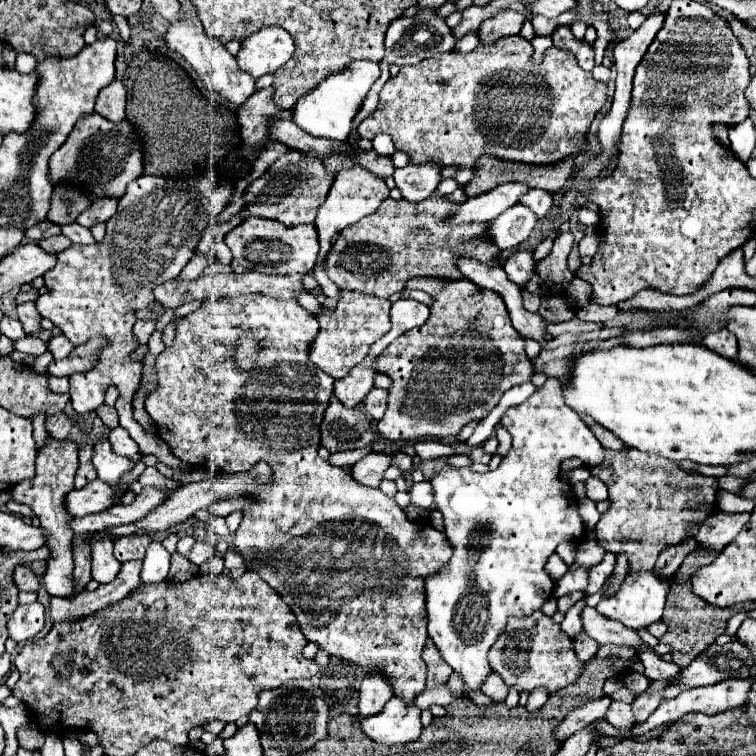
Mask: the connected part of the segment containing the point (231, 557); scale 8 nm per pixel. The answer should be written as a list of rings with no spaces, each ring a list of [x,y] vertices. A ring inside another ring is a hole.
[[[228,550],[224,554],[224,574],[228,574],[228,578],[240,578],[244,572],[246,572],[246,564],[242,556],[234,550]]]

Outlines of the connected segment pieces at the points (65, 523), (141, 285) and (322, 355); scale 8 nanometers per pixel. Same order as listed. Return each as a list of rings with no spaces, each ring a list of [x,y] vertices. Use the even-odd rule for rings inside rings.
[[[48,436],[46,444],[38,450],[36,456],[36,476],[12,488],[12,500],[30,506],[40,520],[40,528],[46,532],[46,546],[50,548],[50,558],[42,582],[50,596],[62,596],[62,598],[74,598],[78,594],[76,580],[72,576],[74,570],[74,560],[72,560],[74,532],[70,528],[72,516],[68,516],[64,510],[64,494],[68,494],[68,490],[72,490],[74,486],[76,466],[78,466],[78,444],[74,440],[56,440],[54,436]]]
[[[206,174],[200,178],[192,178],[186,182],[176,182],[160,176],[140,176],[134,182],[128,184],[126,194],[120,198],[118,212],[106,222],[106,236],[98,246],[78,246],[72,244],[70,248],[60,252],[58,264],[44,274],[48,294],[42,294],[36,300],[38,312],[44,318],[50,318],[60,330],[66,334],[66,338],[72,344],[86,344],[94,336],[104,336],[108,340],[106,348],[100,350],[94,368],[82,374],[74,374],[70,378],[70,398],[72,398],[72,408],[76,414],[88,412],[88,398],[90,398],[90,384],[116,384],[118,386],[119,398],[115,404],[118,411],[120,426],[128,430],[128,434],[134,438],[134,442],[140,446],[142,454],[154,454],[160,458],[170,468],[180,466],[180,460],[170,452],[168,444],[152,432],[146,432],[144,428],[134,419],[131,405],[132,392],[138,390],[140,378],[142,378],[142,364],[138,360],[128,358],[132,350],[136,350],[136,340],[134,340],[133,327],[136,323],[134,312],[138,308],[148,308],[156,298],[152,294],[152,288],[176,278],[182,268],[188,264],[192,258],[208,222],[216,218],[224,206],[228,204],[228,198],[232,194],[234,186],[232,184],[222,184],[222,182],[210,182]]]
[[[342,290],[340,300],[334,310],[320,306],[318,314],[314,316],[320,324],[316,338],[310,344],[308,356],[310,360],[330,374],[332,378],[344,378],[356,364],[360,364],[366,356],[370,346],[388,334],[390,330],[390,306],[388,298],[378,298],[374,294]]]

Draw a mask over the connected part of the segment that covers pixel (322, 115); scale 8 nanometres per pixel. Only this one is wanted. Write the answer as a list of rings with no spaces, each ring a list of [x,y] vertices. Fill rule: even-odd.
[[[352,60],[346,68],[328,74],[316,88],[306,92],[298,98],[296,106],[292,108],[292,122],[298,124],[304,132],[344,142],[352,130],[352,120],[358,114],[370,86],[380,78],[380,66],[372,60]]]

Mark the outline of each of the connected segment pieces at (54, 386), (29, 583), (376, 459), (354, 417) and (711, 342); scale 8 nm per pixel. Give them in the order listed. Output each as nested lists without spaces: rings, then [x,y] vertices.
[[[49,376],[49,388],[54,393],[66,393],[69,391],[69,378]]]
[[[28,566],[14,568],[14,582],[16,582],[18,590],[38,590],[40,588],[40,580],[32,574],[32,570]]]
[[[372,452],[352,466],[352,478],[356,478],[360,484],[366,484],[370,488],[378,488],[388,466],[390,466],[390,458],[386,454]]]
[[[332,394],[330,404],[324,412],[324,422],[320,424],[322,446],[328,452],[356,450],[370,446],[376,440],[370,422],[362,410],[346,408],[336,394]]]
[[[726,328],[708,334],[704,338],[704,346],[708,346],[712,352],[716,352],[716,354],[720,354],[724,358],[730,358],[730,360],[734,360],[736,358],[736,352],[738,352],[736,336],[732,332],[728,332]]]

